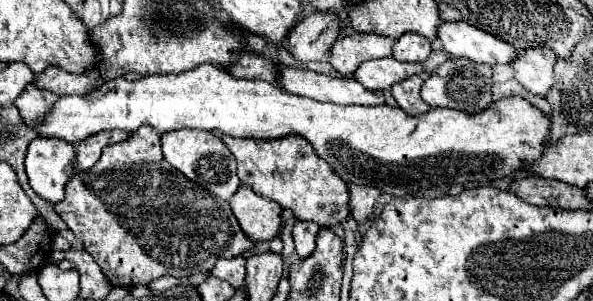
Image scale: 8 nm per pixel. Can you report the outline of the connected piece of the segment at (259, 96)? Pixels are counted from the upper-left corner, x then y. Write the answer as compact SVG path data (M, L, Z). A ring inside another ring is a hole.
M210 63L198 65L196 69L190 71L182 71L182 73L168 73L168 75L146 75L138 81L128 81L124 77L120 79L112 79L108 83L104 83L100 89L96 89L90 95L78 97L78 95L64 95L56 101L56 107L52 107L52 111L48 113L44 125L38 127L38 135L44 137L58 137L64 139L68 143L80 143L82 139L100 133L100 131L112 131L112 129L122 129L126 133L134 133L140 125L150 125L156 133L168 133L168 131L178 131L178 129L202 129L202 131L218 131L222 135L232 135L238 139L282 139L284 135L300 135L306 141L312 143L314 151L338 173L338 177L346 183L354 183L354 185L364 185L364 187L376 187L382 193L394 195L398 199L406 199L406 197L420 197L420 199L438 199L448 195L448 189L452 185L464 185L464 187L478 187L478 185L490 185L492 179L500 179L500 177L510 177L520 173L520 167L524 167L524 163L532 163L532 159L540 157L540 151L544 151L544 143L548 143L550 139L550 127L552 127L552 119L550 115L546 115L544 111L540 111L538 107L534 107L526 97L522 95L508 95L502 97L498 101L492 101L484 111L478 113L464 113L464 111L456 111L456 109L430 109L424 115L406 115L400 107L390 107L390 105L382 105L382 107L358 107L358 105L334 105L334 103L320 103L314 99L304 99L300 95L288 95L286 91L266 83L266 81L258 81L258 79L234 79L232 75L228 75L224 69L214 67Z

